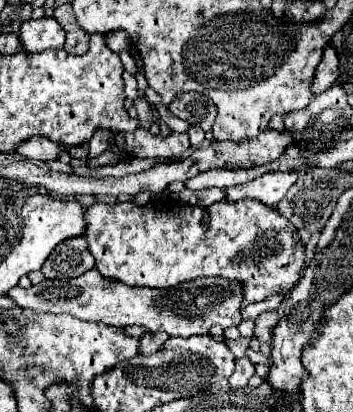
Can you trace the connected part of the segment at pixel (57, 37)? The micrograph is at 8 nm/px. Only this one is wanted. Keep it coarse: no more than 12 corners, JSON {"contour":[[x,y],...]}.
{"contour":[[31,18],[19,34],[27,52],[63,48],[55,18]]}

